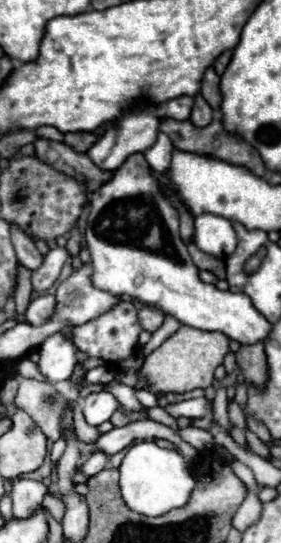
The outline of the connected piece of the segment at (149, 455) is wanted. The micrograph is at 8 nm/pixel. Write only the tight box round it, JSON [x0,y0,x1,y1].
[118,440,196,516]

